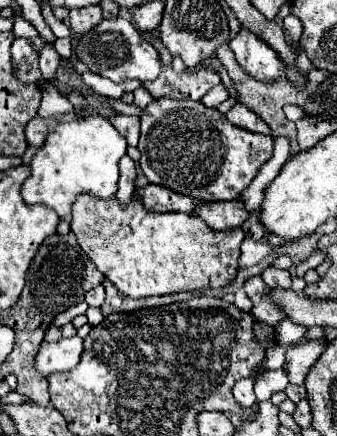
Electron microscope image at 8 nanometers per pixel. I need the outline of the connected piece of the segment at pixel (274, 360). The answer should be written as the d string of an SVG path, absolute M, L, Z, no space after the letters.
M298 343L292 345L275 345L267 348L265 367L272 370L282 368L285 363L286 351L297 344Z

